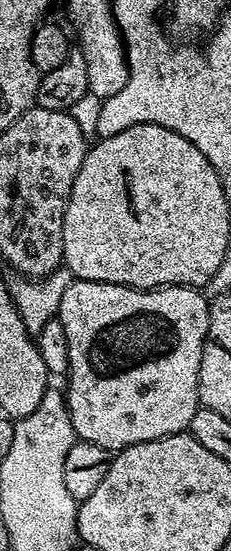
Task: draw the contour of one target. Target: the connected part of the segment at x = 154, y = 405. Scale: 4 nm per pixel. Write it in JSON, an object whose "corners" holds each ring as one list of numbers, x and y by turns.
{"corners":[[74,280,64,290,56,319,64,322,70,359,64,395,74,435,79,441,107,450,121,450,130,444,177,436,189,429,192,414,200,407,200,358,210,325,210,300,198,292,201,291,194,286,143,290,91,280]]}

